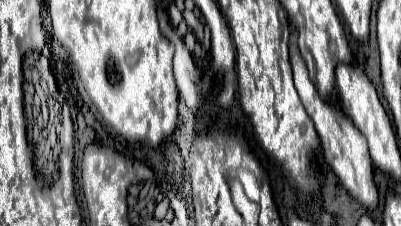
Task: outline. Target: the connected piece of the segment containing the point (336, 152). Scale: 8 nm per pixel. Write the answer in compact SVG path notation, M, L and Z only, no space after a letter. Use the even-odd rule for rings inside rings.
M291 26L291 66L293 66L295 88L297 88L297 92L301 96L301 102L305 106L307 114L311 116L311 120L315 124L315 130L319 134L325 162L335 172L335 176L339 178L343 188L355 200L359 200L363 206L373 210L377 206L377 188L373 184L373 164L371 164L371 158L369 158L367 142L365 142L363 134L357 130L357 126L353 126L353 122L349 122L349 118L343 114L343 110L337 102L325 102L325 98L321 98L317 94L317 88L313 86L313 82L309 78L309 70L305 70L305 60L301 58L299 50L297 50L297 26Z

